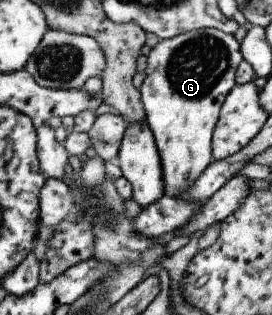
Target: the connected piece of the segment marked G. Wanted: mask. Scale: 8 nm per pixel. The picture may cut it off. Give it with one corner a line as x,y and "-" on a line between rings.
195,29
160,40
147,62
146,78
139,89
145,122
162,158
164,195
176,197
213,162
213,132
226,96
236,86
236,70
243,62
241,44
218,29

